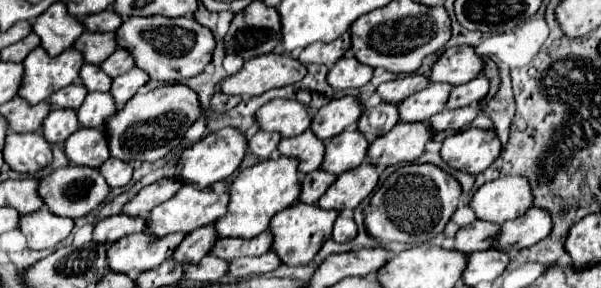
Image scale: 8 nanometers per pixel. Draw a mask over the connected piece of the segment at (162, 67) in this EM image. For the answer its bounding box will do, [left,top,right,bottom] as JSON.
[115,16,215,82]

